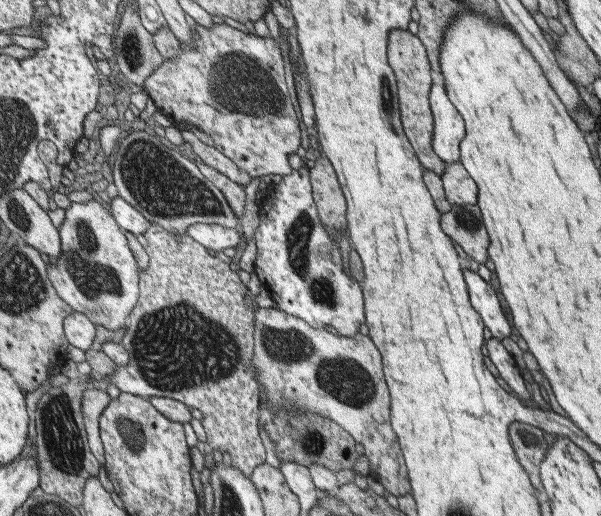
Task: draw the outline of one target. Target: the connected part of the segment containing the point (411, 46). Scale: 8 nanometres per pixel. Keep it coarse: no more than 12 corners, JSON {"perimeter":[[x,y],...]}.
{"perimeter":[[407,30],[390,33],[402,127],[422,167],[442,175],[431,148],[430,67]]}

